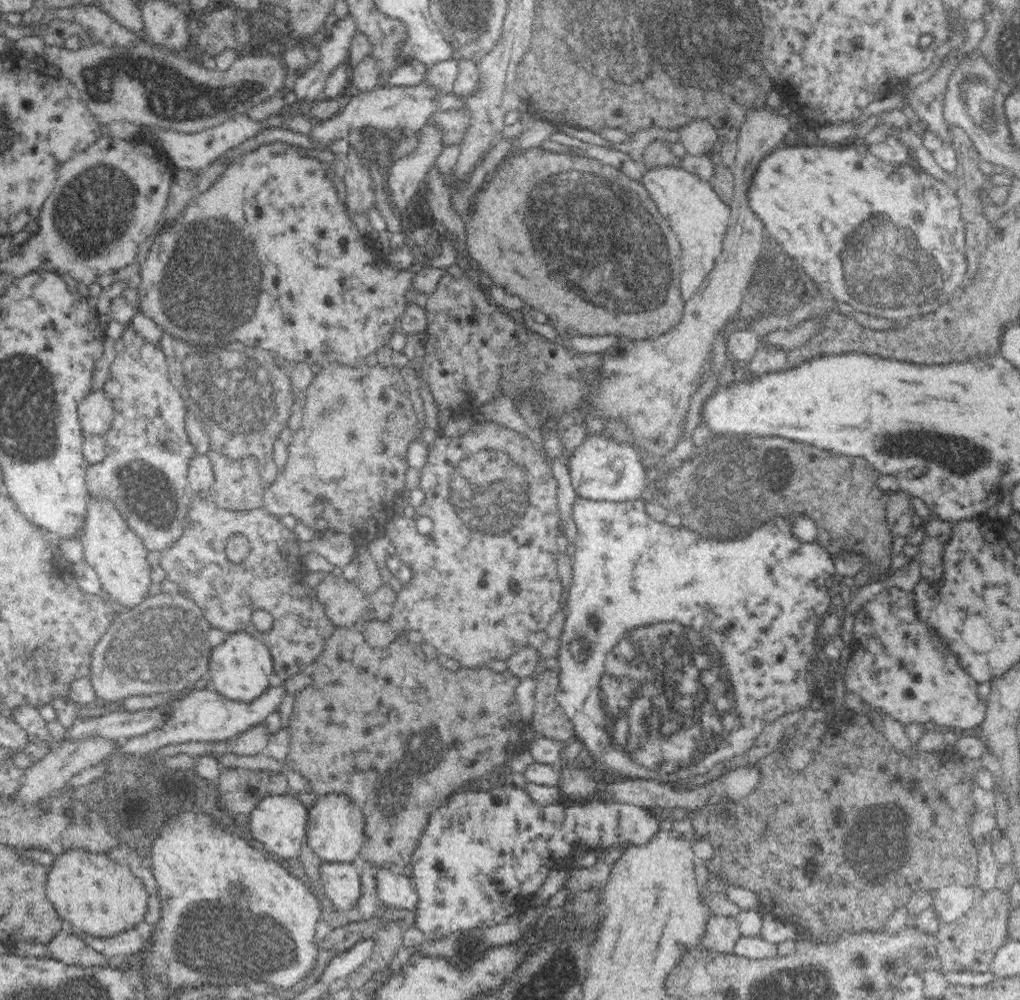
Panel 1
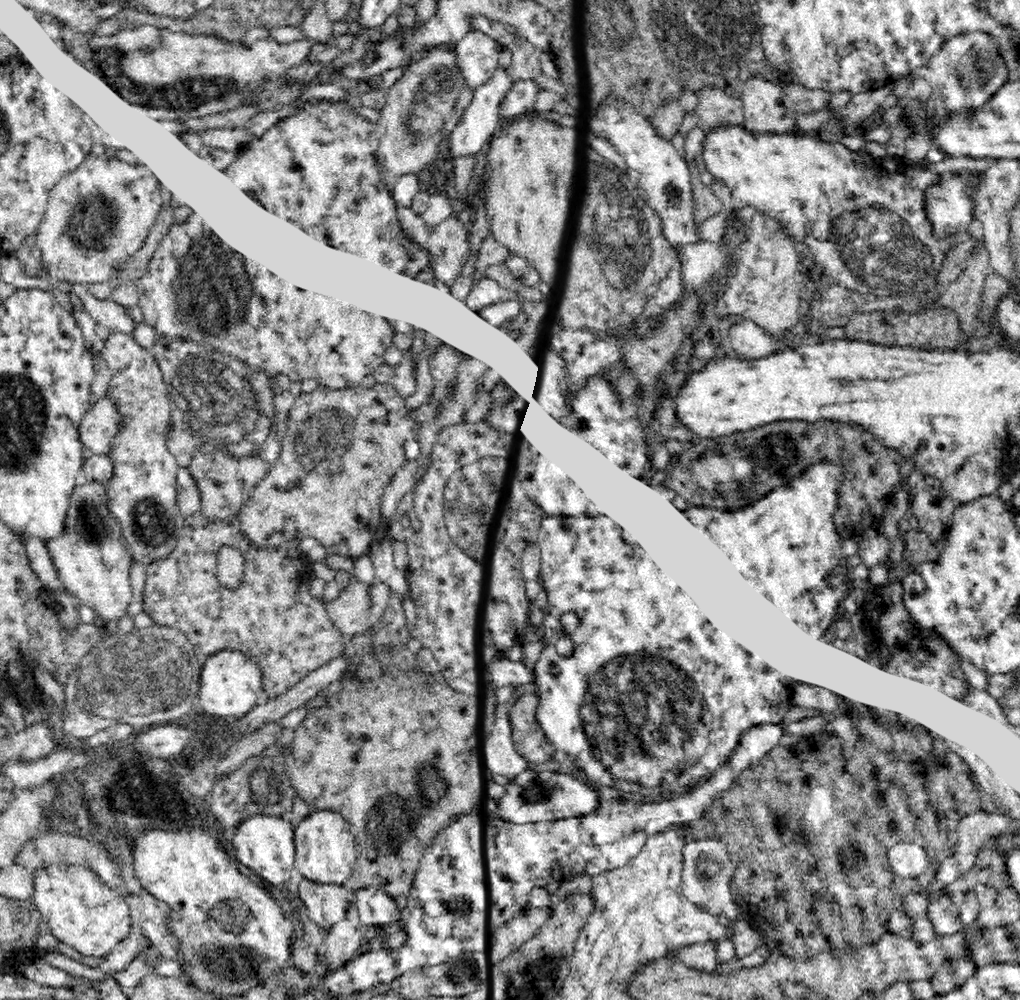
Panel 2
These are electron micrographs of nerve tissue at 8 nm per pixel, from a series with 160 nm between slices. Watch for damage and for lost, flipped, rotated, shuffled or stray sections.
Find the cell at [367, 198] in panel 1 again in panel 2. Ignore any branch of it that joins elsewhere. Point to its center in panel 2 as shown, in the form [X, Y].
[421, 109]

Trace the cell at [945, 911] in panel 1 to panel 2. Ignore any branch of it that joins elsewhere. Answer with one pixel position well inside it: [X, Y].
[944, 916]

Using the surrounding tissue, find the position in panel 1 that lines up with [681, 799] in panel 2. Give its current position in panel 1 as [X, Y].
[701, 784]

